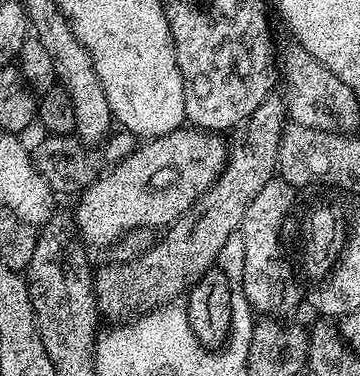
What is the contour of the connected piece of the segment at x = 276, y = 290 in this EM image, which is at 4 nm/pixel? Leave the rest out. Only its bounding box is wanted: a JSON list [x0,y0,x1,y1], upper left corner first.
[240,180,304,316]

